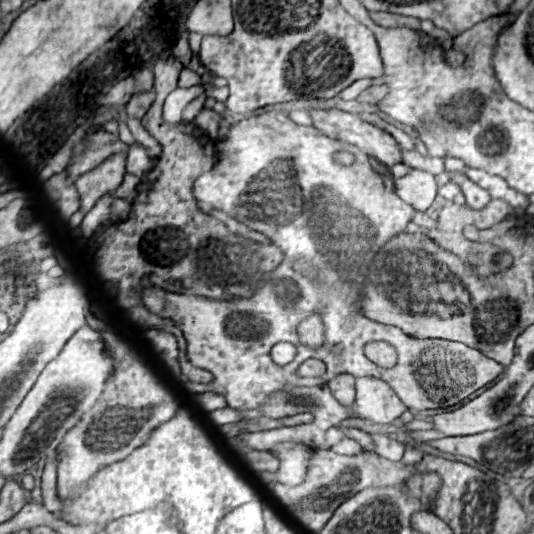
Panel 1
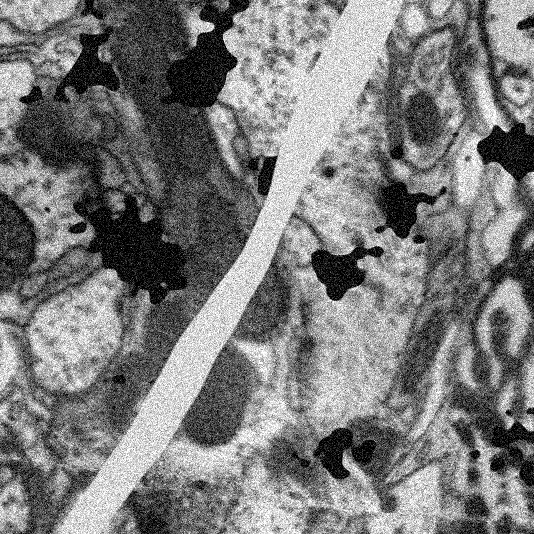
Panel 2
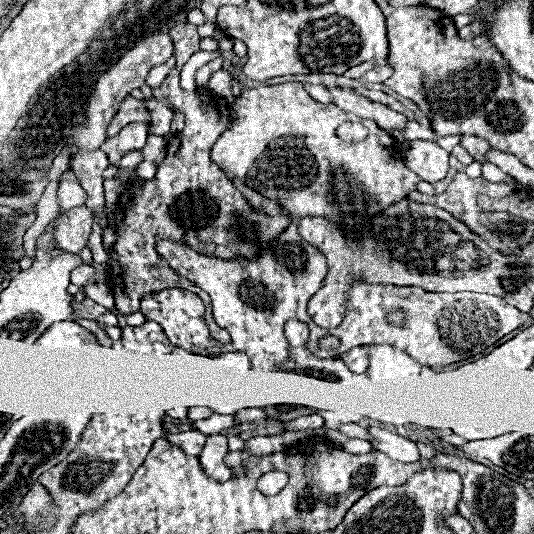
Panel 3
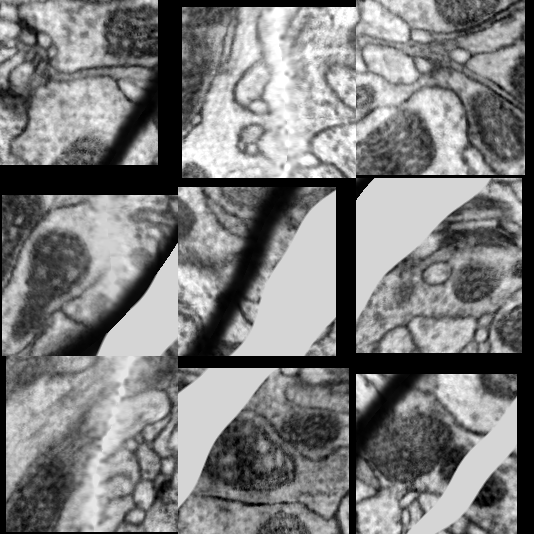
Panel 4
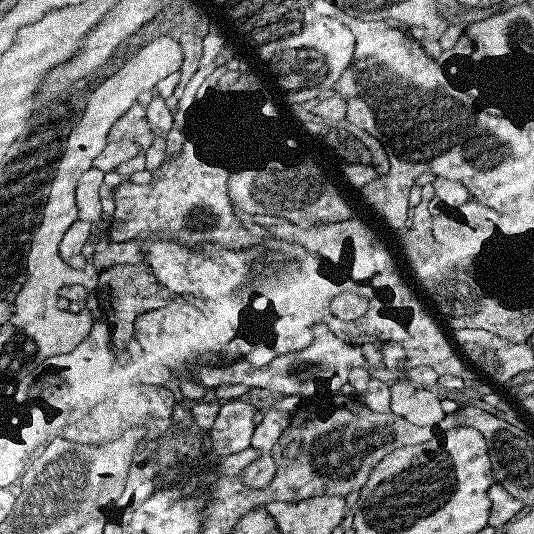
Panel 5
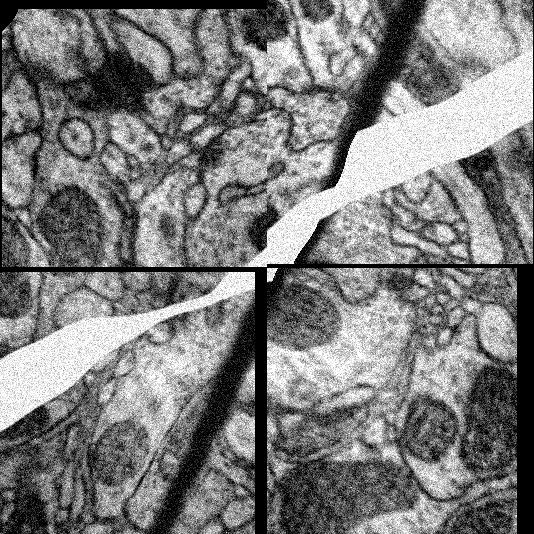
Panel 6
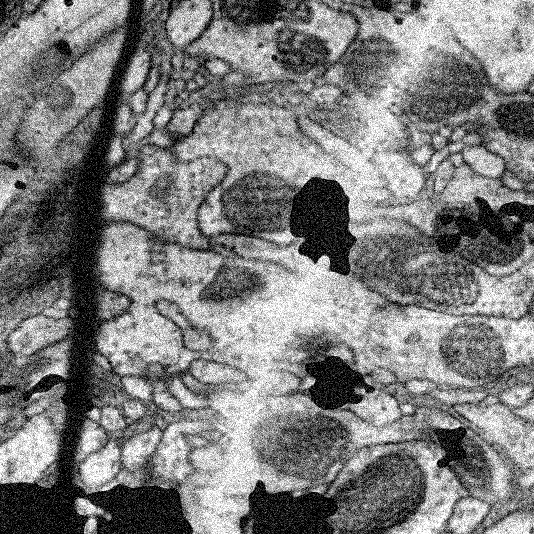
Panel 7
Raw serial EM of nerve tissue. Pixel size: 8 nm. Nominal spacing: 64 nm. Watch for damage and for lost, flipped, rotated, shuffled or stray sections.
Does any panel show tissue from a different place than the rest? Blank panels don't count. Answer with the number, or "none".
2

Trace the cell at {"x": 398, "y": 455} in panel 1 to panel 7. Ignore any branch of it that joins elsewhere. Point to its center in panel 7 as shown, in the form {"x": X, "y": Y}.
{"x": 379, "y": 409}

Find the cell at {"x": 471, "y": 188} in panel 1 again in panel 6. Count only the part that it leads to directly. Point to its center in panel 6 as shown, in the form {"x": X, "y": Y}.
{"x": 212, "y": 528}

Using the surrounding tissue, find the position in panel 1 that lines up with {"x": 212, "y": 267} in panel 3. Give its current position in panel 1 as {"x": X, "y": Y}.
{"x": 191, "y": 302}

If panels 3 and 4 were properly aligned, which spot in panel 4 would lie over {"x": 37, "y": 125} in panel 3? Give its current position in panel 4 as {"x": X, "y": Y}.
{"x": 31, "y": 496}

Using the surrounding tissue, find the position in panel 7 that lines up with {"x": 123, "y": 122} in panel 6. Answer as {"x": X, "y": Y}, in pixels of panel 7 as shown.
{"x": 169, "y": 461}

